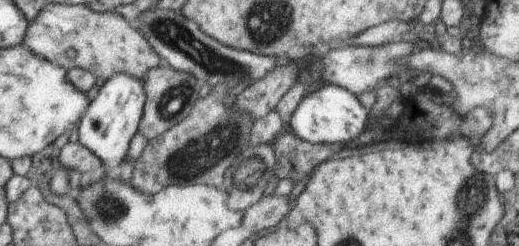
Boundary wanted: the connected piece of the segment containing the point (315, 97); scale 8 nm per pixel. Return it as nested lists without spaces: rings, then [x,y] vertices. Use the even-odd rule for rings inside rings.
[[[322,84],[314,86],[299,102],[292,114],[289,131],[296,132],[300,139],[319,145],[346,144],[362,136],[369,124],[369,114],[362,106],[359,98],[349,90],[336,86]]]

